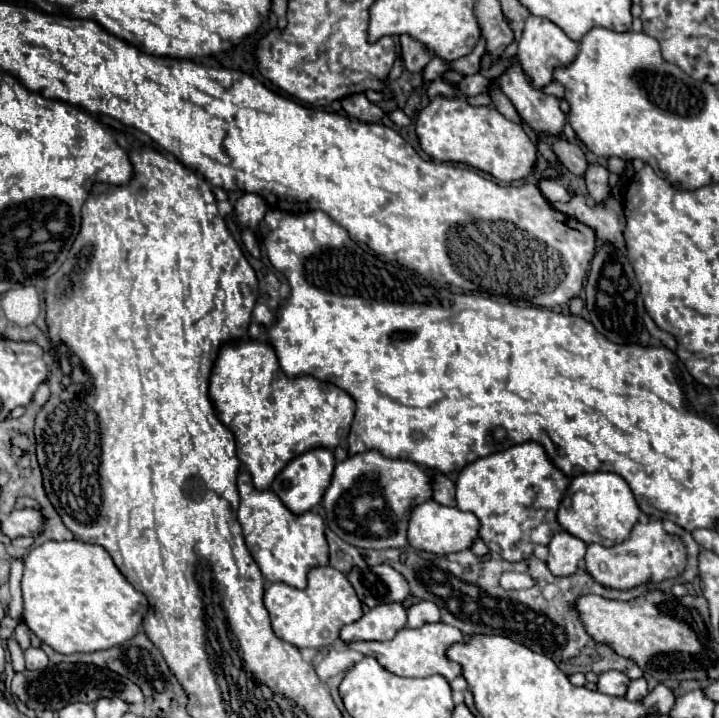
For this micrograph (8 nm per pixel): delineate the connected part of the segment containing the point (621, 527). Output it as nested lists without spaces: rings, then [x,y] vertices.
[[[592,472],[580,474],[570,482],[568,490],[564,492],[564,498],[560,500],[556,520],[568,534],[584,540],[586,544],[596,542],[602,546],[614,546],[628,538],[640,514],[642,512],[632,496],[630,486],[618,474]]]

